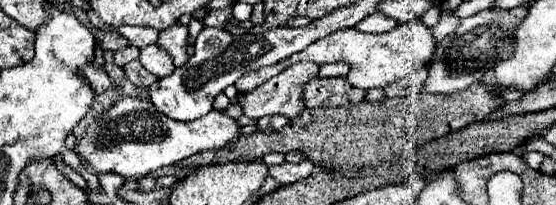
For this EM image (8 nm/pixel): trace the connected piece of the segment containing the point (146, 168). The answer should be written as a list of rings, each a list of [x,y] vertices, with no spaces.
[[[123,95],[117,105],[113,105],[107,113],[101,113],[99,121],[87,127],[87,133],[79,141],[79,155],[83,155],[83,159],[97,173],[117,173],[135,179],[161,167],[175,165],[201,151],[221,149],[223,145],[235,141],[239,133],[237,121],[215,109],[201,119],[181,123],[169,119],[147,101]]]

